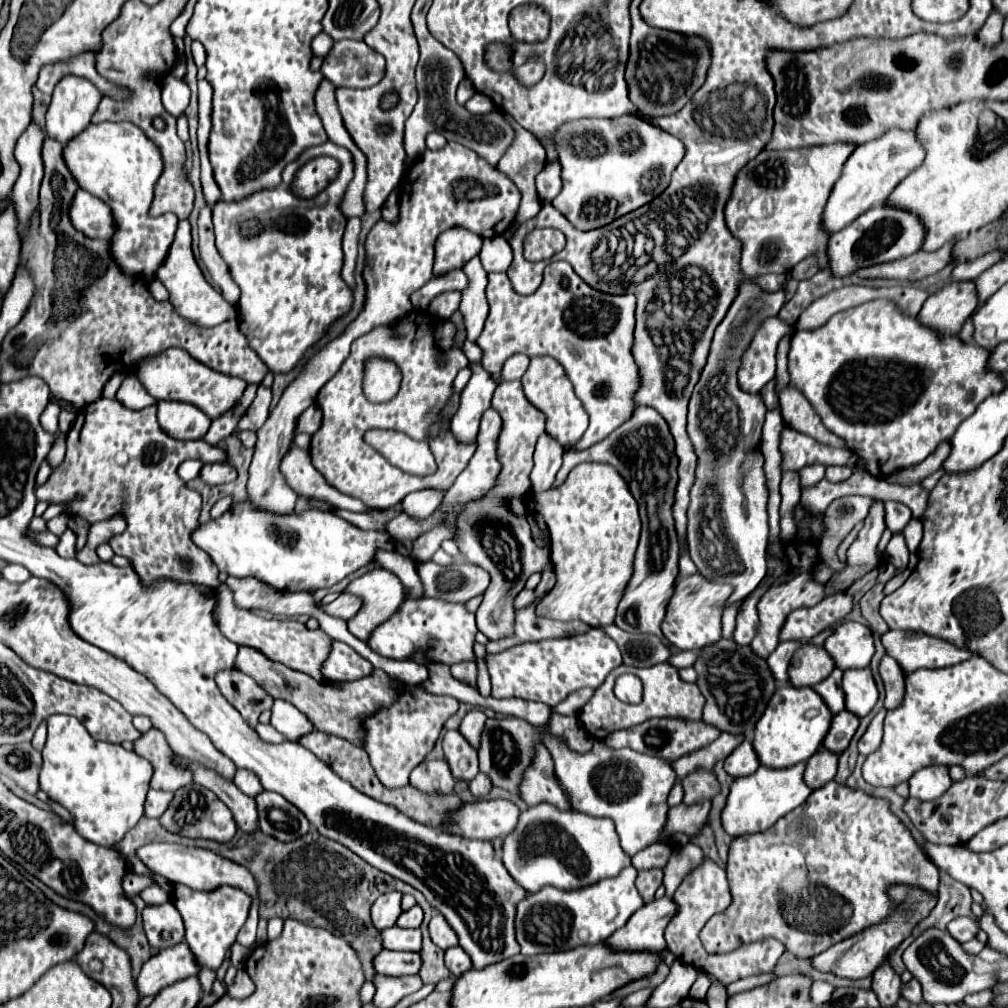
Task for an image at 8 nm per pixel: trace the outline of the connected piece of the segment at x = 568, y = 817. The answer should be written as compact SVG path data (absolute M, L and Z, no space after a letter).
M539 803L521 811L515 829L503 839L503 865L527 893L537 893L543 885L581 889L593 881L615 877L631 865L631 857L623 853L611 819L595 819Z

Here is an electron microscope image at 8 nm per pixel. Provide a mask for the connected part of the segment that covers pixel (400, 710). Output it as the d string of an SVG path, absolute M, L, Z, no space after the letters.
M405 685L395 703L387 709L379 709L365 719L363 727L363 749L369 755L369 761L389 789L409 783L409 773L419 765L425 755L433 749L439 731L443 729L445 721L459 709L459 701L447 695L431 695L421 685Z

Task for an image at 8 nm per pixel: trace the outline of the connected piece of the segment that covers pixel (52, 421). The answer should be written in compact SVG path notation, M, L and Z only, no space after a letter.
M49 403L47 405L47 409L43 411L43 415L41 415L41 425L43 425L43 429L47 429L49 433L53 431L57 431L57 417L59 417L59 407L55 405L55 403Z

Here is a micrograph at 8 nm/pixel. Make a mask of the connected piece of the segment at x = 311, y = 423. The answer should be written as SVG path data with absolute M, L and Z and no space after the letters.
M311 405L309 409L303 411L303 415L297 421L297 433L305 431L309 435L313 435L317 429L321 427L321 409L317 405Z

